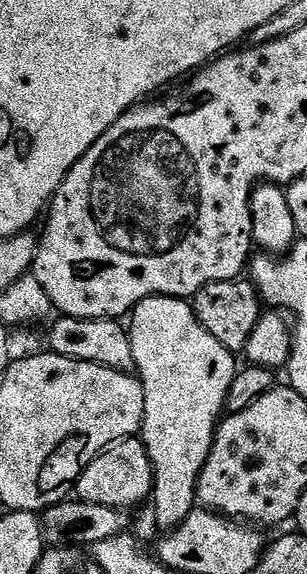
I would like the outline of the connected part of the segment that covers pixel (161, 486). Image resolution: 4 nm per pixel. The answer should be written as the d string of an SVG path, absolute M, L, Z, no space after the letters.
M151 296L146 298L141 304L137 304L130 313L130 321L127 325L128 337L130 338L130 346L134 350L134 369L135 375L138 377L140 385L144 388L144 427L142 429L142 439L149 458L152 459L152 495L150 497L150 505L152 504L152 512L156 515L156 520L161 524L161 529L171 530L177 528L179 524L192 513L193 508L197 507L196 483L202 474L202 466L206 466L206 458L212 449L212 443L216 437L216 429L226 412L228 403L228 395L230 394L230 382L234 382L238 371L237 357L226 346L222 346L222 342L218 342L218 338L214 338L214 334L210 334L210 330L206 330L206 326L202 326L202 322L198 322L196 312L192 309L191 303L187 299L179 296Z

